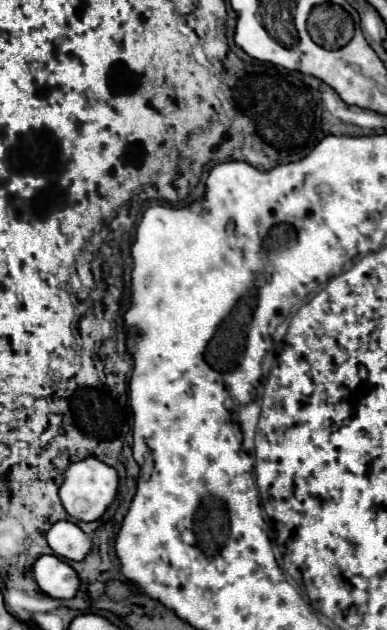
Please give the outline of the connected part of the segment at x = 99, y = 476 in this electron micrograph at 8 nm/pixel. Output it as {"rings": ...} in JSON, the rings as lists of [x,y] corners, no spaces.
{"rings":[[[86,458],[86,460],[80,460],[80,462],[70,464],[66,468],[58,494],[60,494],[64,510],[72,518],[82,520],[82,522],[94,522],[114,502],[116,492],[118,492],[118,474],[116,474],[116,470],[110,468],[108,464],[96,460],[96,458]]]}

